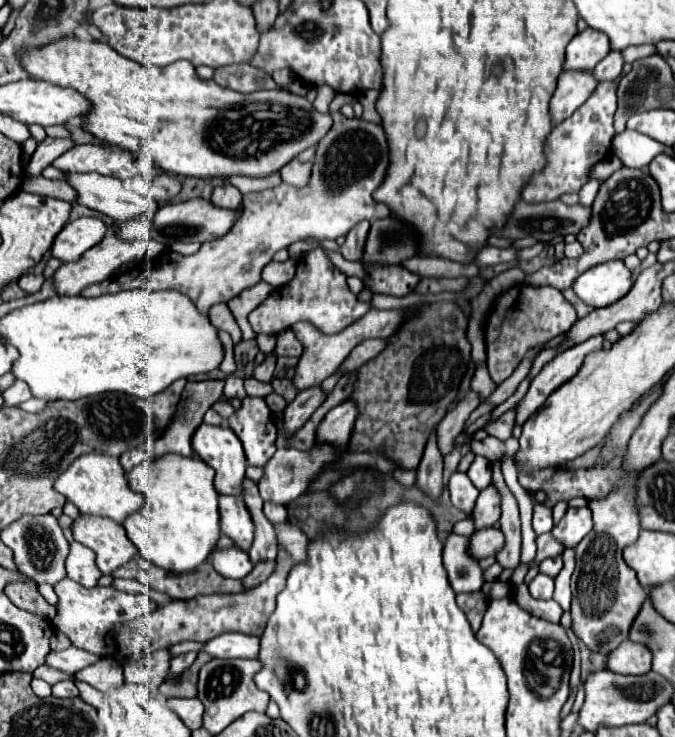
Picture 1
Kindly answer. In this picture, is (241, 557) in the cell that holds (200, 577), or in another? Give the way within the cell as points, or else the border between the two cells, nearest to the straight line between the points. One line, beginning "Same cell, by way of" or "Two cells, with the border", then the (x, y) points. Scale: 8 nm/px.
Two cells, with the border (208, 561), (212, 564), (212, 567), (215, 568), (215, 570), (219, 574), (221, 574), (221, 576), (224, 576), (225, 578), (242, 580)

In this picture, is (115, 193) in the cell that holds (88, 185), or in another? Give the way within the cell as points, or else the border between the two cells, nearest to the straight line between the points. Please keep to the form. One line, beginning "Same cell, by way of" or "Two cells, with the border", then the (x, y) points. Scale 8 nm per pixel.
Same cell, by way of (102, 191)

